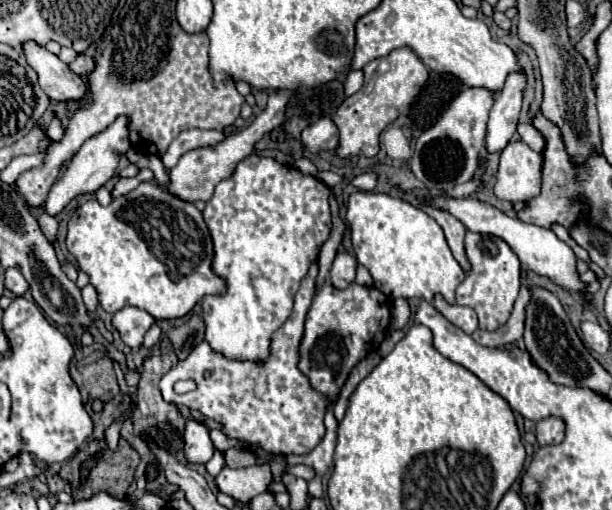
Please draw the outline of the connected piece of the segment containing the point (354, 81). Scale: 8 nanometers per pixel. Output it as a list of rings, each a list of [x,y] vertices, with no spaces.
[[[350,71],[350,73],[348,73],[346,83],[344,83],[344,93],[346,93],[346,97],[354,95],[354,93],[362,87],[362,77],[364,77],[362,71]]]

